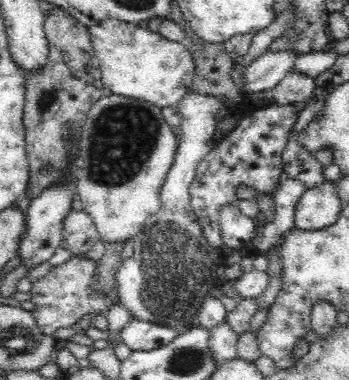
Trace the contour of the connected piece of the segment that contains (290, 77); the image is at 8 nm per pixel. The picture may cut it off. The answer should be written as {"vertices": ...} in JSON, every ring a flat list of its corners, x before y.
{"vertices":[[293,67,271,89,271,93,274,101,278,104,293,106,296,103,301,103,301,101,306,102,313,95,314,89,314,79]]}

